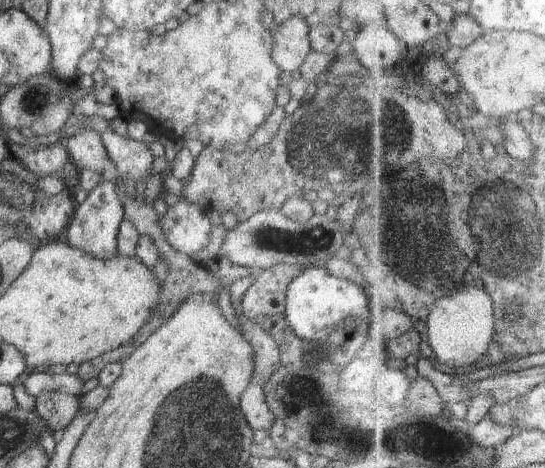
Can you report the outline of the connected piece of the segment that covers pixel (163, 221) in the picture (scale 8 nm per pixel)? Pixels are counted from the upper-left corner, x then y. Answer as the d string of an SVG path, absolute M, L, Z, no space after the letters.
M180 198L158 218L164 238L178 253L190 256L208 244L212 224L207 212L192 201Z

